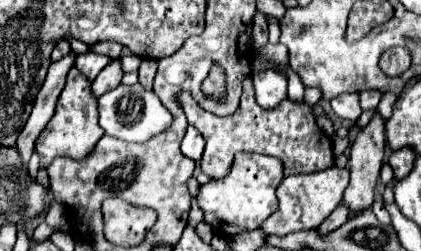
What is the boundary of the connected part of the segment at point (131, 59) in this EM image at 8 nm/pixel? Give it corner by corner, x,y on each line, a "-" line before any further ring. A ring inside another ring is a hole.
125,54
125,56
121,56
121,64
123,64
123,74
129,74
129,72
135,72
139,68
141,58
135,54

